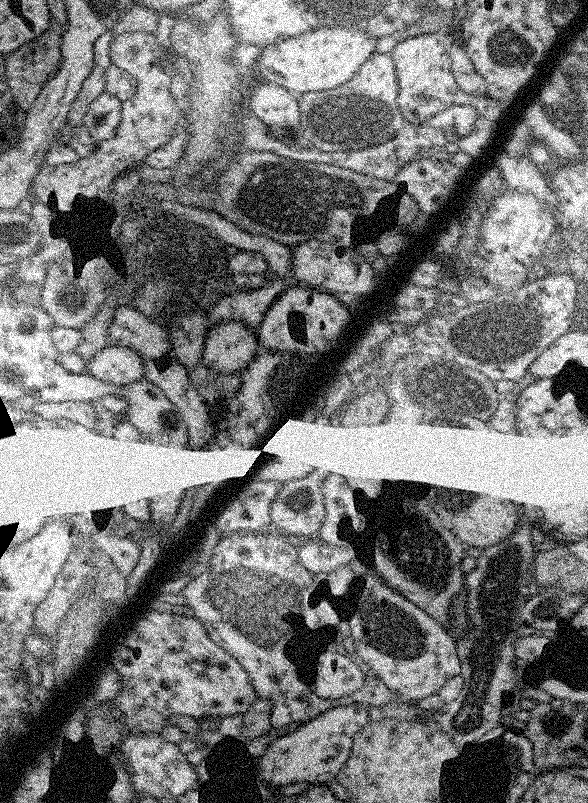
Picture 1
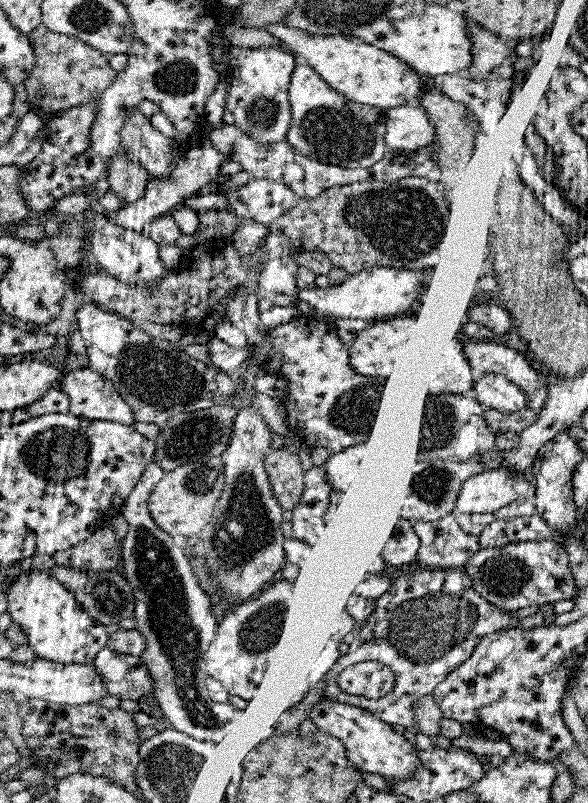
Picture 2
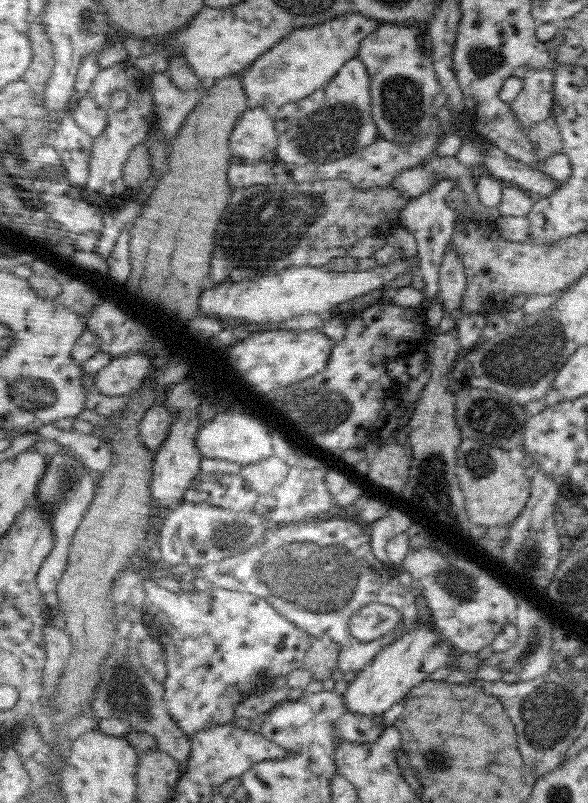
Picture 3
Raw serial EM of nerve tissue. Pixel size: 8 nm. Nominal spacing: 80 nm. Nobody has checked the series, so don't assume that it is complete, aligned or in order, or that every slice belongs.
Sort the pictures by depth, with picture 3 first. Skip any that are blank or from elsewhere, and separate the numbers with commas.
3, 2, 1

